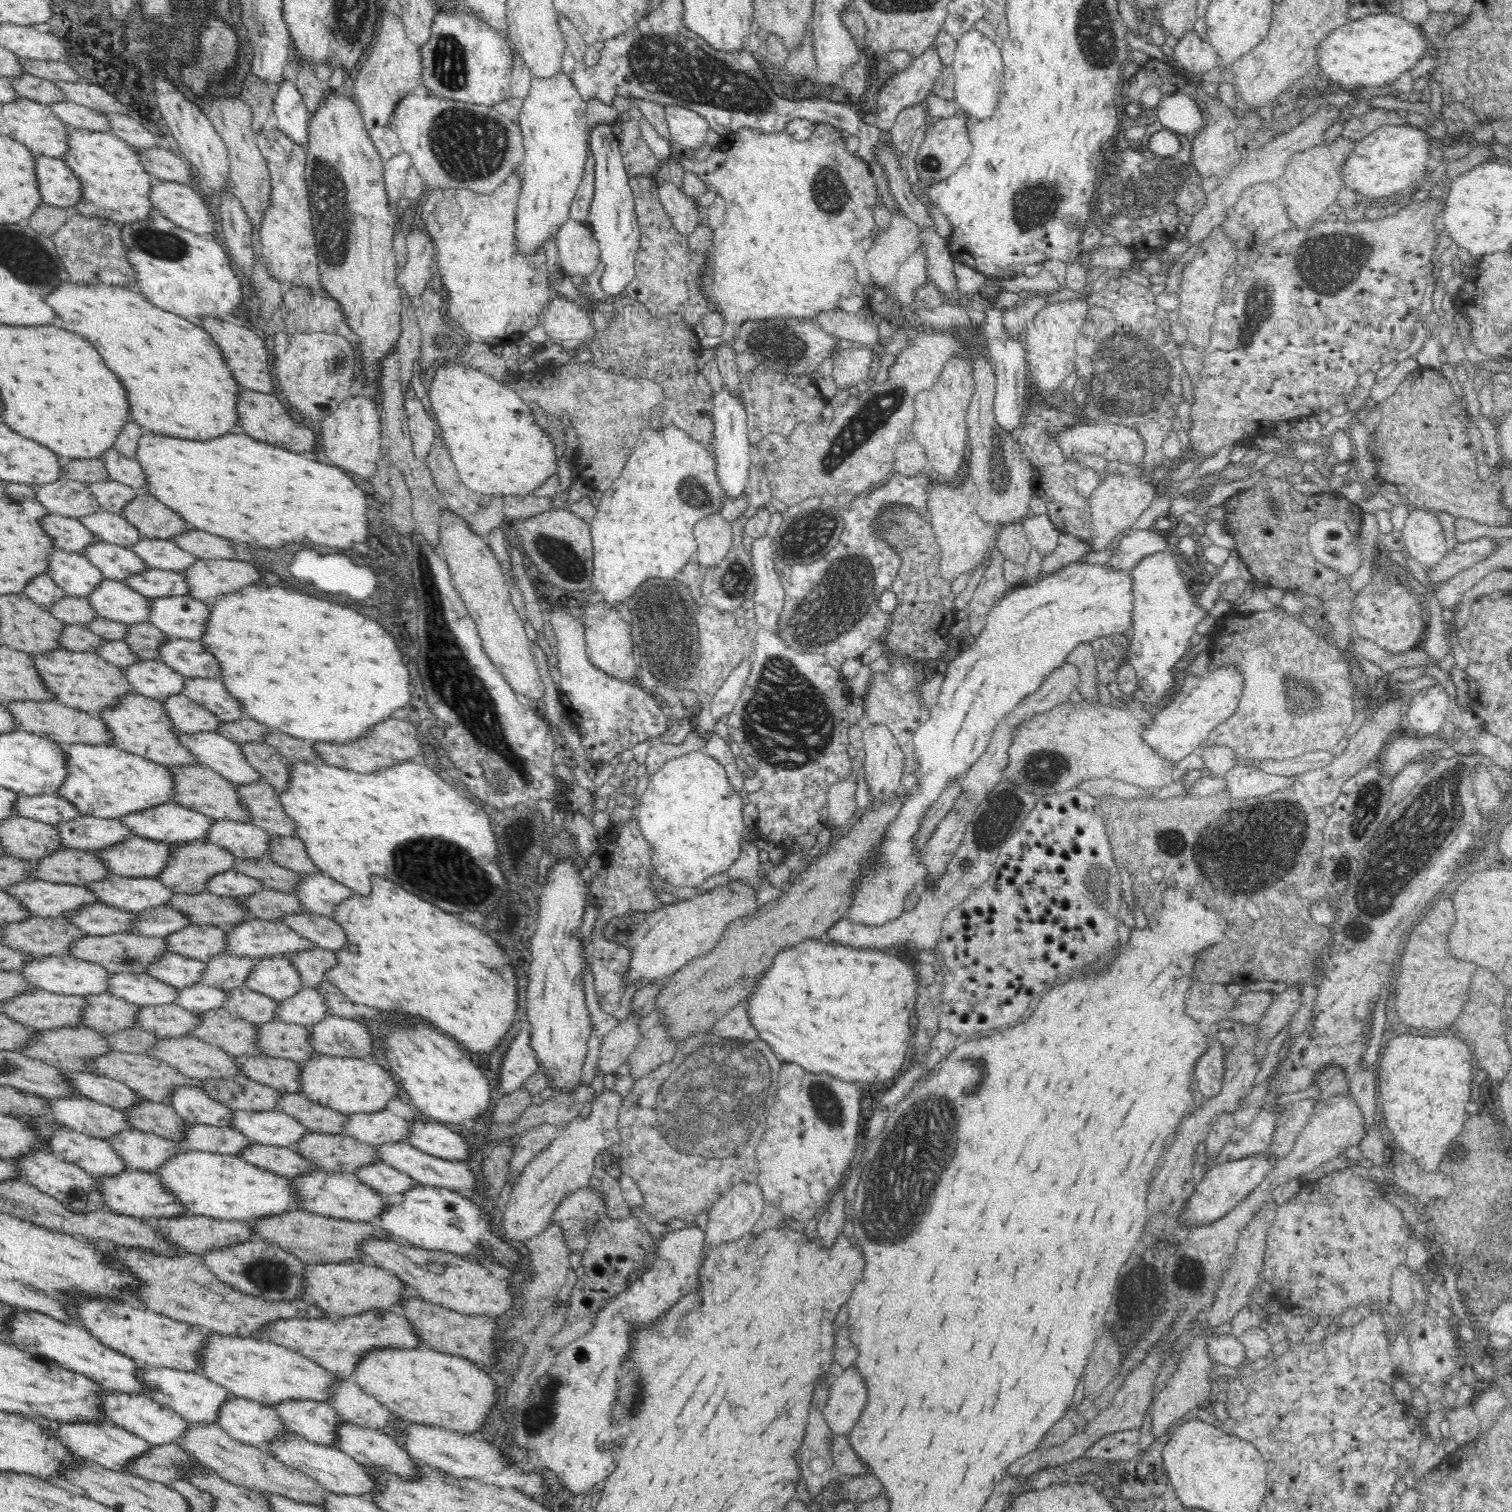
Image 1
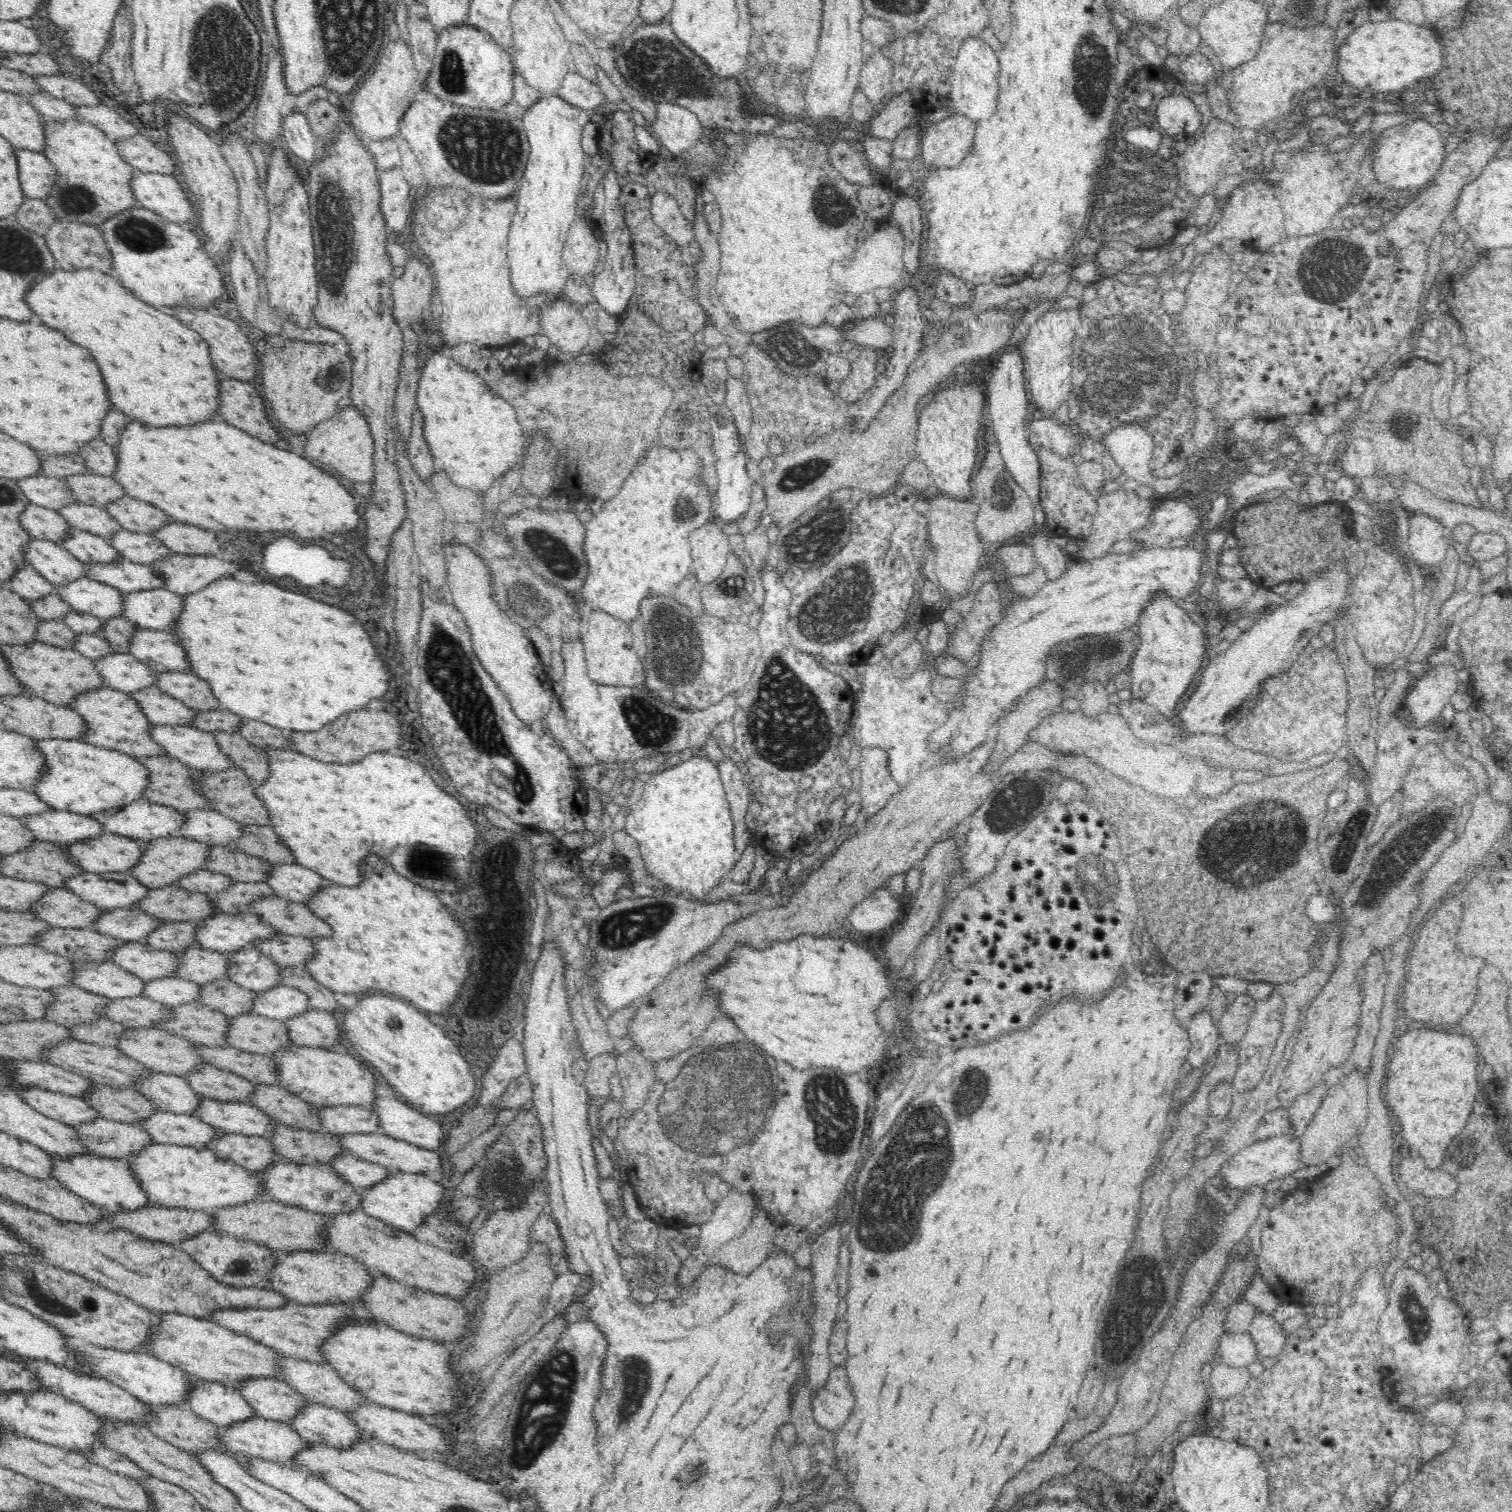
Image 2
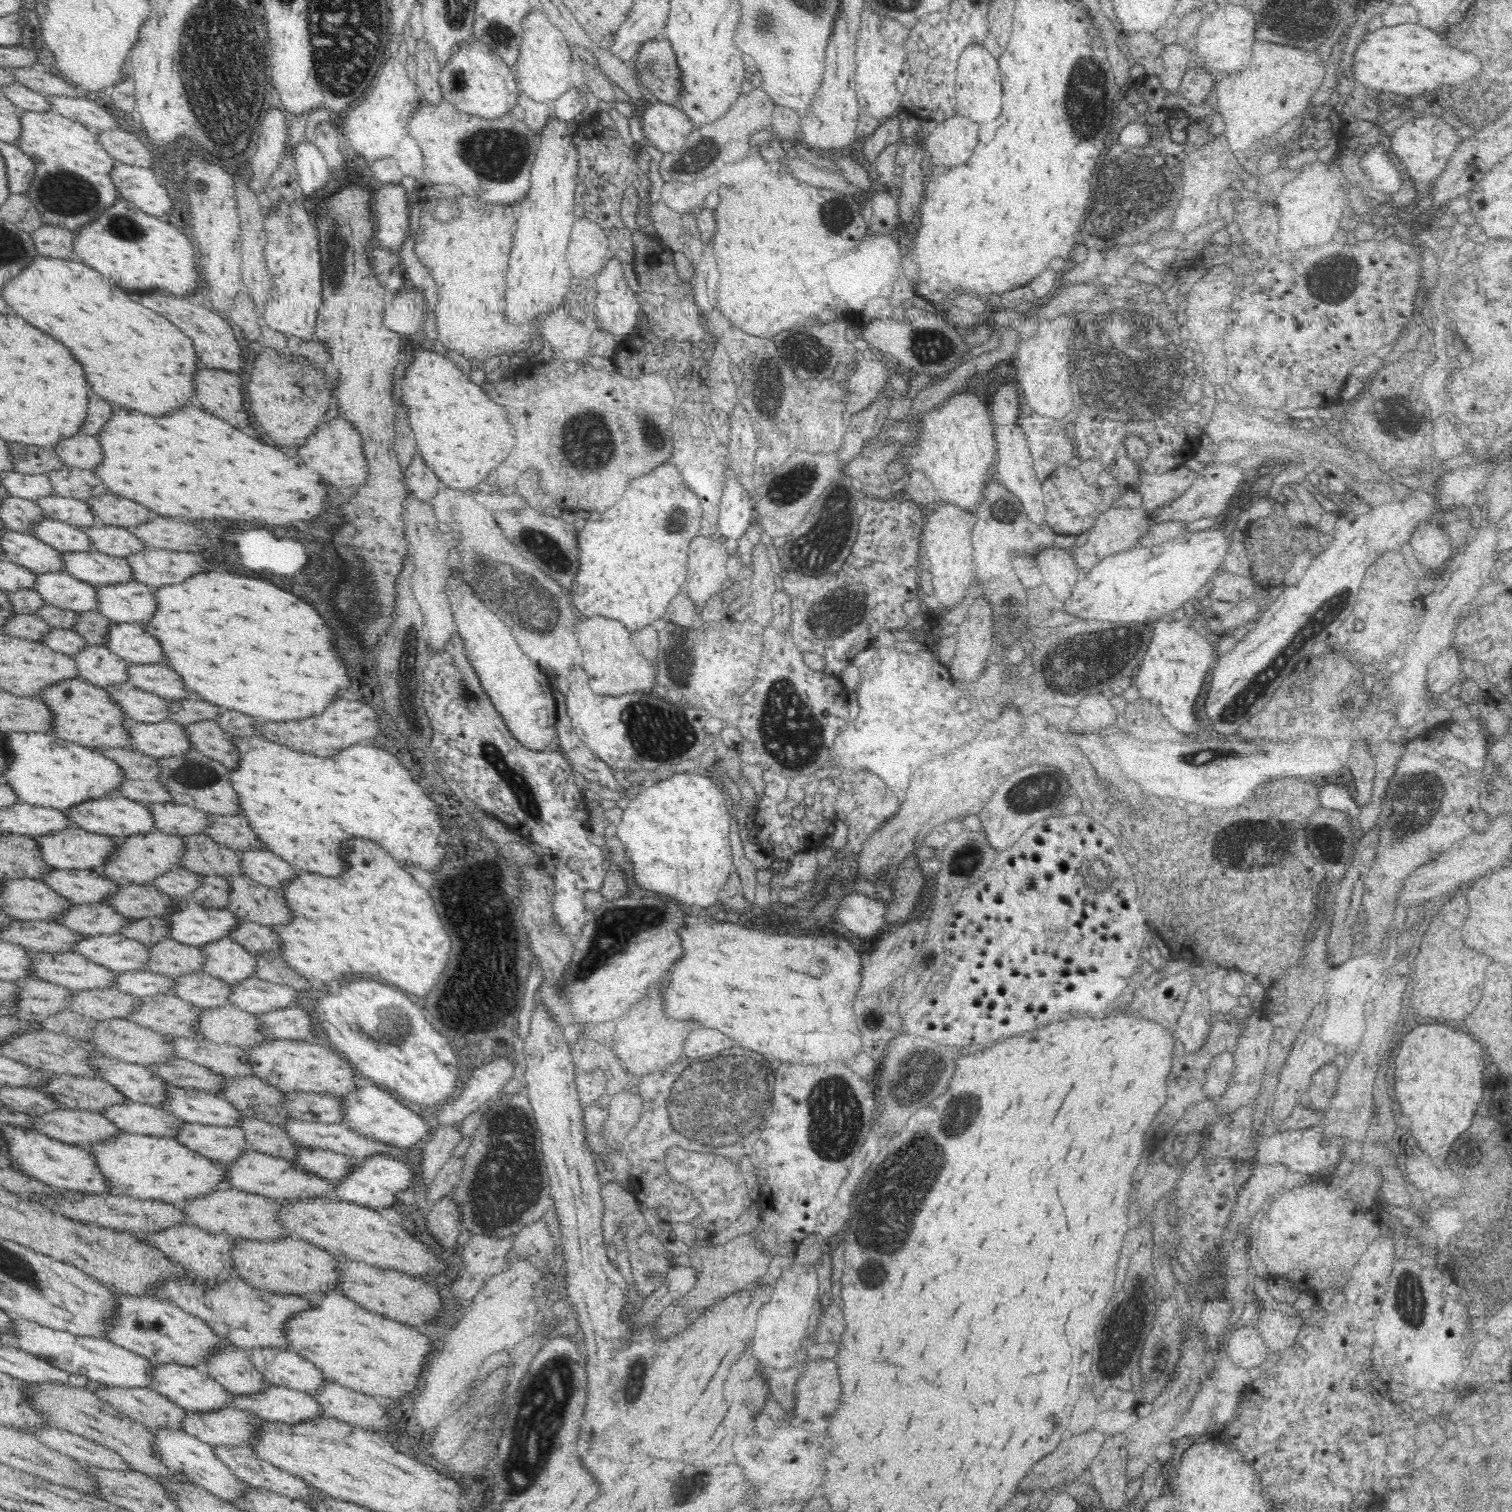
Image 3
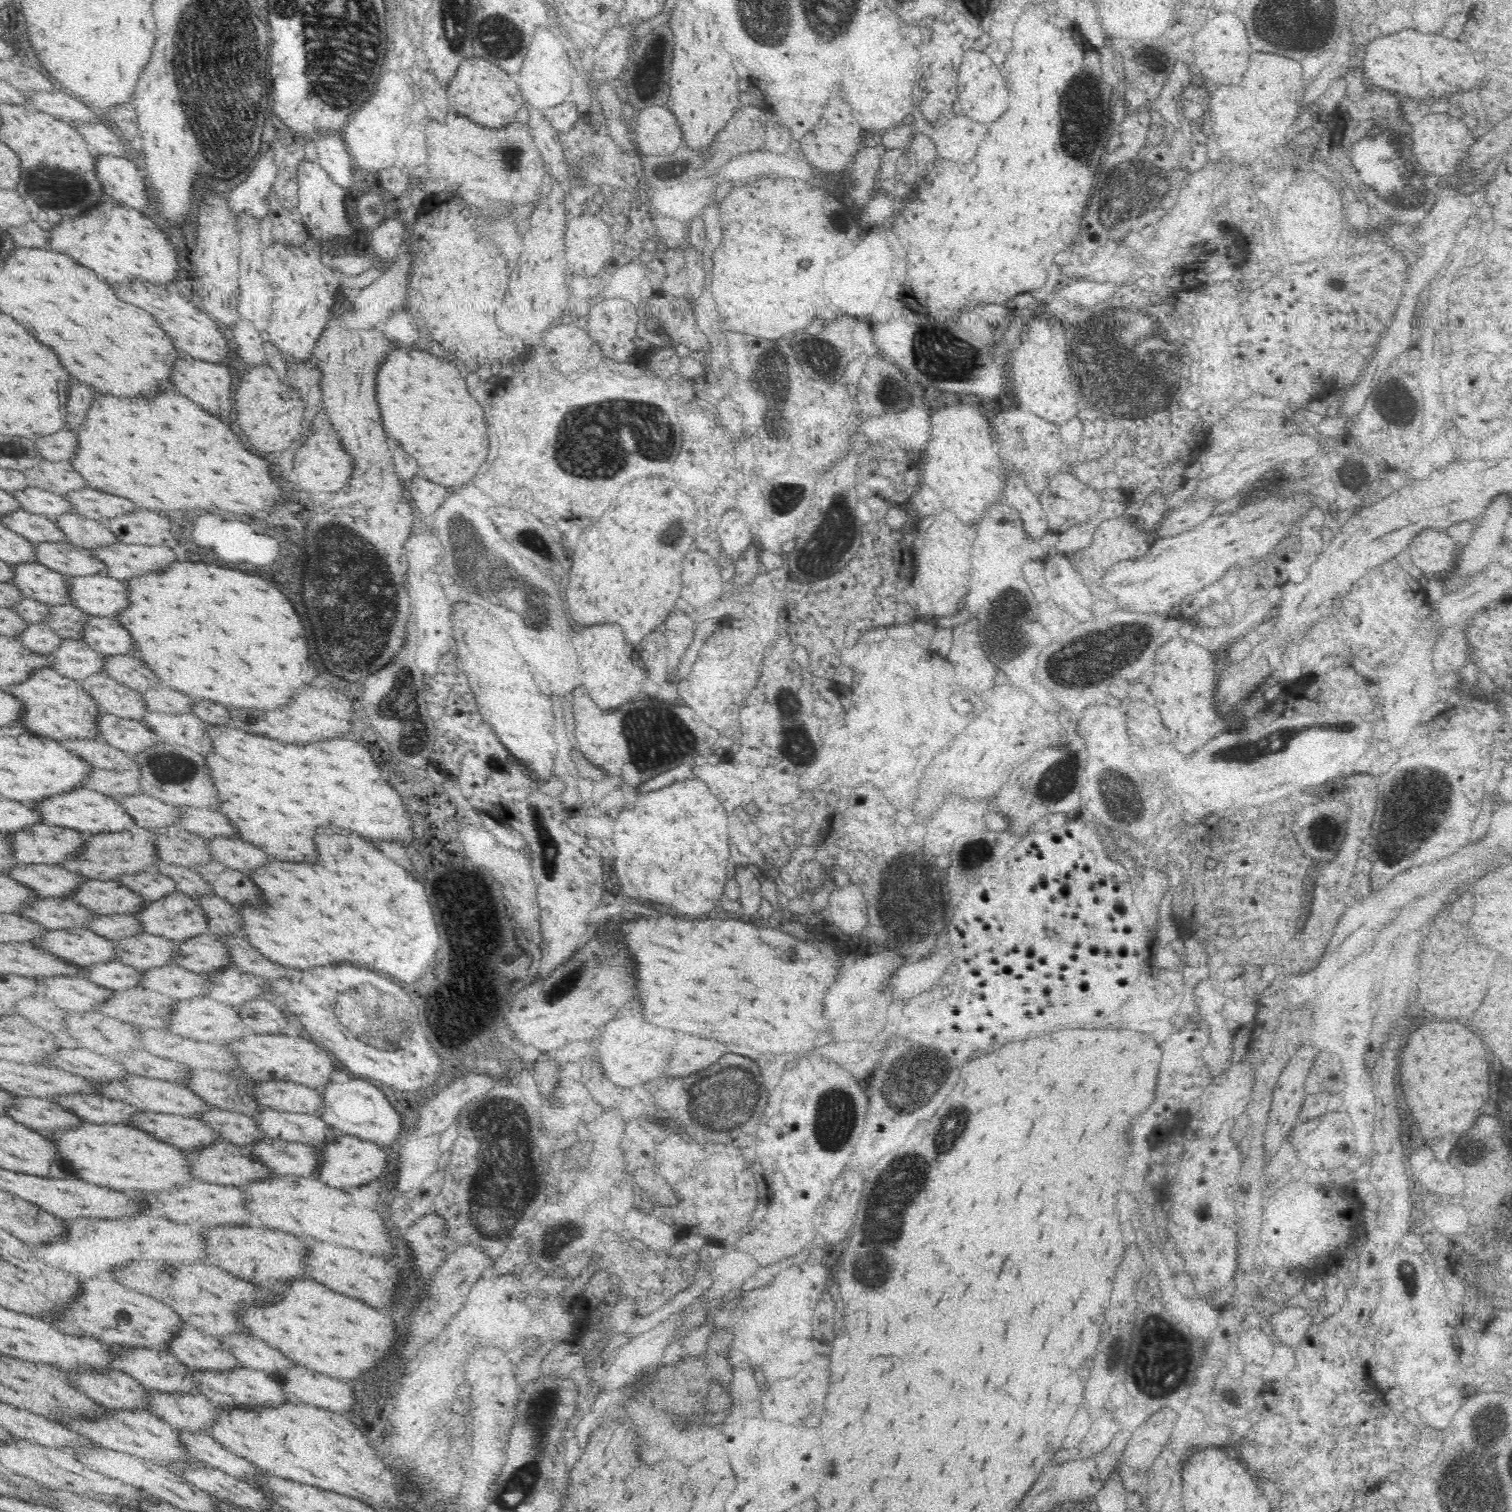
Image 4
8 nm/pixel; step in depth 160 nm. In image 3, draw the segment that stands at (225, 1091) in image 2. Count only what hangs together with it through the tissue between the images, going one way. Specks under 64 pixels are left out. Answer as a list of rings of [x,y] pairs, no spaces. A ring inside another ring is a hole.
[[[176,1056],[161,1062],[148,1064],[147,1068],[160,1076],[164,1082],[176,1087],[200,1089],[209,1093],[220,1093],[224,1076],[188,1058]]]

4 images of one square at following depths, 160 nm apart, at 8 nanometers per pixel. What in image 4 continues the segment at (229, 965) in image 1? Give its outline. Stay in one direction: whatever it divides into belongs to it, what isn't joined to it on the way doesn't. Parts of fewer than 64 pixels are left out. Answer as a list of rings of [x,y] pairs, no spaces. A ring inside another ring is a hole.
[[[146,933],[136,934],[136,936],[129,938],[123,944],[119,944],[120,960],[126,965],[130,965],[140,972],[145,972],[149,968],[164,967],[165,964],[171,964],[173,966],[174,952],[177,950],[177,944],[171,939],[160,937]]]

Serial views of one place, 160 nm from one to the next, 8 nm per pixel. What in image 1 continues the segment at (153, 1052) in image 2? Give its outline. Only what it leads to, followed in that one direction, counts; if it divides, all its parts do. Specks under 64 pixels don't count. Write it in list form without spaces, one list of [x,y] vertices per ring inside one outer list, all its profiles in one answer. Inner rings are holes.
[[[189,1035],[170,1038],[156,1037],[146,1052],[148,1056],[178,1069],[182,1075],[191,1079],[224,1078],[241,1074],[231,1054],[216,1045]]]

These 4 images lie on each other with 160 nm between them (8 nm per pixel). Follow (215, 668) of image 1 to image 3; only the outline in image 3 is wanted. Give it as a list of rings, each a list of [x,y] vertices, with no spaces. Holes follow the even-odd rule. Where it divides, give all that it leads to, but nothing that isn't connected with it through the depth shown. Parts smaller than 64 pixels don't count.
[[[116,622],[108,626],[105,646],[127,664],[165,664],[162,647],[138,622]]]

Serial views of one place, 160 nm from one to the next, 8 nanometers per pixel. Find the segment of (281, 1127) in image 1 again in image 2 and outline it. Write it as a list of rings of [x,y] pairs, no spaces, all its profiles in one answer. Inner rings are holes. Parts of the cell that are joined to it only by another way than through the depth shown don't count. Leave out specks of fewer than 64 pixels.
[[[199,1097],[198,1106],[192,1114],[215,1129],[248,1136],[270,1136],[274,1126],[278,1125],[278,1122],[272,1121],[248,1102],[226,1102]]]

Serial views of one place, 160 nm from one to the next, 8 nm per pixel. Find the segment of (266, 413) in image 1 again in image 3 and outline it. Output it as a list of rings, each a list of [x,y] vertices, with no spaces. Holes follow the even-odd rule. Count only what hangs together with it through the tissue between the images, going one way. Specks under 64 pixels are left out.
[[[198,368],[194,372],[194,400],[200,400],[202,408],[232,426],[248,426],[246,402],[242,401],[240,373]]]

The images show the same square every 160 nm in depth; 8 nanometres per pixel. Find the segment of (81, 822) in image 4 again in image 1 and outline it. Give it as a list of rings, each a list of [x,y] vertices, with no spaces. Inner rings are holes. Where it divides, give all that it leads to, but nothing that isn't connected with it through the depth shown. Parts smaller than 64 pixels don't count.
[[[174,802],[156,804],[156,806],[144,808],[138,812],[118,816],[116,819],[124,823],[130,829],[131,834],[153,841],[171,843],[172,845],[182,842],[204,841],[206,834],[208,834],[208,828],[210,828],[210,819],[206,815]]]

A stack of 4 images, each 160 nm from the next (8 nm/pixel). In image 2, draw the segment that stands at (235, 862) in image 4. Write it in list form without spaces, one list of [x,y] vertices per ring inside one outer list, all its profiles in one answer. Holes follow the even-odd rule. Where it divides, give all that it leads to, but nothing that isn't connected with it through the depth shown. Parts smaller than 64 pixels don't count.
[[[271,864],[264,883],[271,886],[276,896],[306,903],[309,895],[315,894],[324,884],[330,884],[316,872],[298,864]]]

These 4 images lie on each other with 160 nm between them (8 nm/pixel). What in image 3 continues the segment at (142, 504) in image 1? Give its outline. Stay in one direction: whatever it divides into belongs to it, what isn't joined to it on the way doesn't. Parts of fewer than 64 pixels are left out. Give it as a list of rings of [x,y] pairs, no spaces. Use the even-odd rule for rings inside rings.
[[[110,492],[86,498],[84,503],[96,516],[97,523],[114,527],[136,527],[146,523],[153,515],[145,506]]]

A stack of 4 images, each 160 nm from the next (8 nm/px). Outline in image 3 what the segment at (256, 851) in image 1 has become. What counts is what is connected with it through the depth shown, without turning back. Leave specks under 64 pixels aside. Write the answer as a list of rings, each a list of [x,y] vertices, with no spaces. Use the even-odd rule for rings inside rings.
[[[150,802],[145,804],[157,832],[169,835],[186,836],[203,834],[208,826],[208,813],[188,805],[174,802]]]

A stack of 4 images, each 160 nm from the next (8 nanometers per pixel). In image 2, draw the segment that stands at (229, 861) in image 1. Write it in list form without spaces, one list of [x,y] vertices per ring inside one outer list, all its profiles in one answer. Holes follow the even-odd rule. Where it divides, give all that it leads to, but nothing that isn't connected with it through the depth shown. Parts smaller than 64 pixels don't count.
[[[177,835],[152,839],[142,843],[138,863],[128,870],[128,874],[149,890],[163,888],[166,885],[174,885],[180,878],[203,869],[206,856],[208,846],[197,839]]]

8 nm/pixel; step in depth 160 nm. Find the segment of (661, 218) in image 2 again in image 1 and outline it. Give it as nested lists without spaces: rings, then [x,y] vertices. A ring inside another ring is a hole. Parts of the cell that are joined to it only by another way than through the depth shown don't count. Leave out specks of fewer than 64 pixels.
[[[672,183],[660,184],[657,194],[659,206],[662,207],[674,230],[680,235],[690,234],[698,223],[698,209],[694,201]]]

